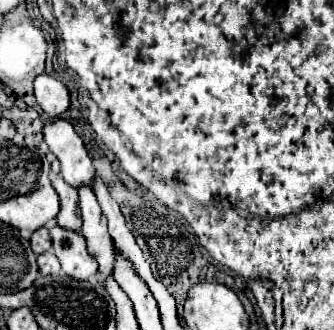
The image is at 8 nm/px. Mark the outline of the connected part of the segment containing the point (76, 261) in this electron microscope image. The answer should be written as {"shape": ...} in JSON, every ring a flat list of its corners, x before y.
{"shape":[[50,228,52,248,62,264,62,272,74,280,90,280,96,274,96,262,88,258,86,242,82,234,72,234,70,230]]}

